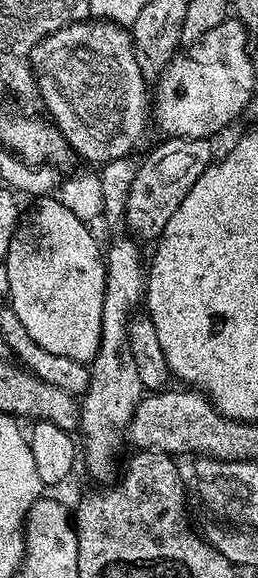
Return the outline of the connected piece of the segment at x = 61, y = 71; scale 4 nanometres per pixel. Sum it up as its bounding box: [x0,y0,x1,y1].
[31,20,147,164]

